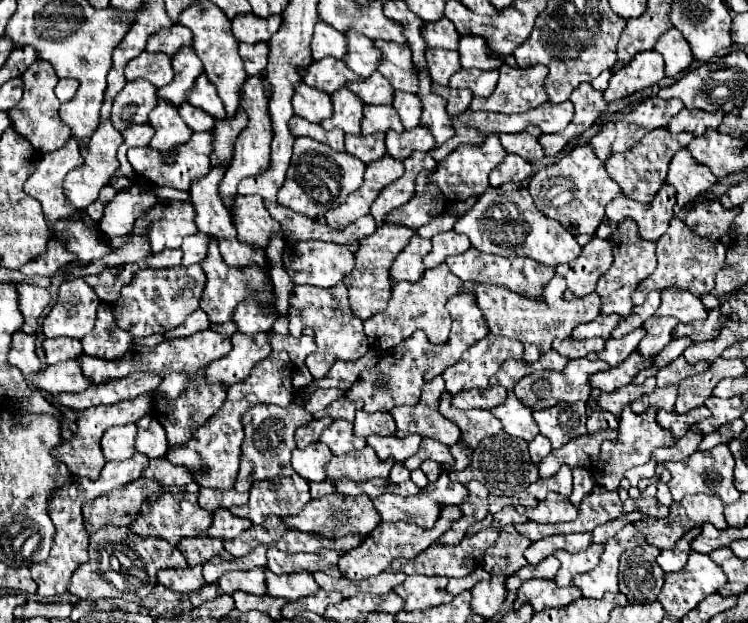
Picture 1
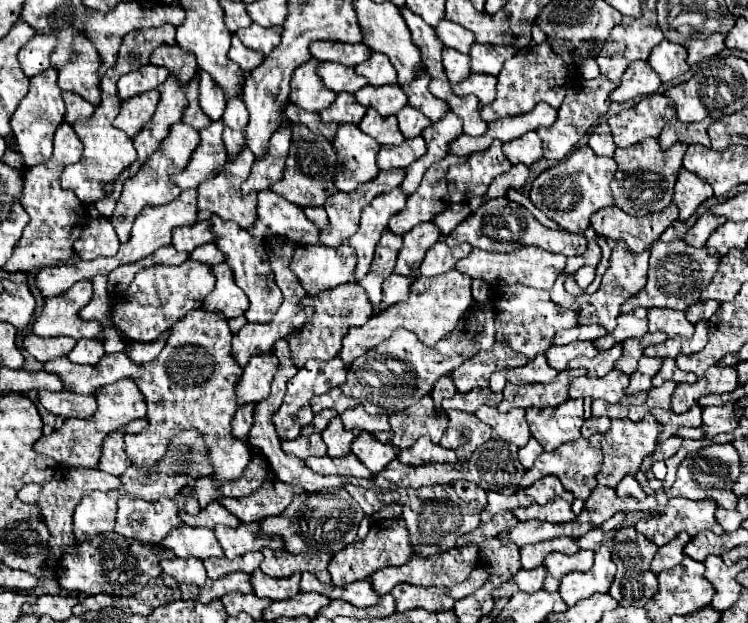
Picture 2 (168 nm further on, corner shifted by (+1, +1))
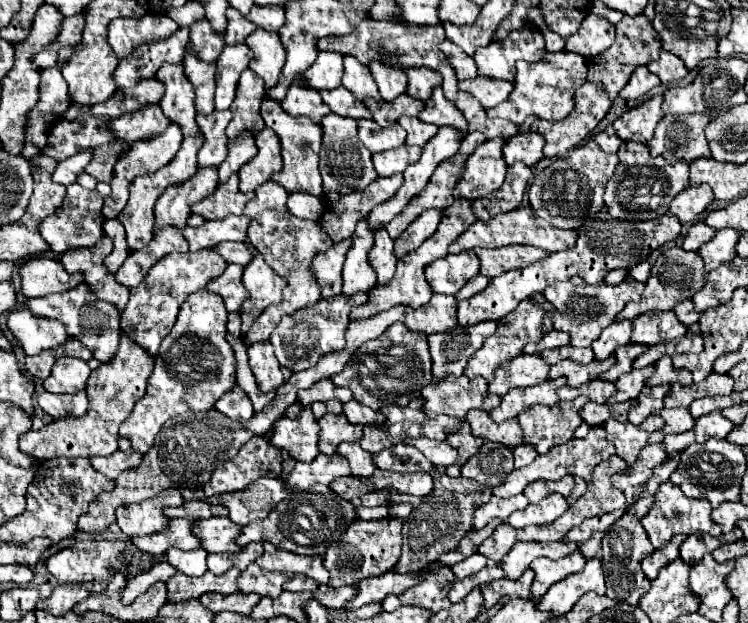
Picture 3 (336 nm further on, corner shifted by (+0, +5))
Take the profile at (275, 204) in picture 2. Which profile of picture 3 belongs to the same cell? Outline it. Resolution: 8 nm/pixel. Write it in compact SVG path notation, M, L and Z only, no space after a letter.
M269 180L267 184L263 184L263 186L259 186L259 188L255 190L255 198L247 202L243 214L249 216L249 218L255 218L255 216L257 216L259 212L263 212L263 210L287 212L287 206L285 206L287 196L289 196L289 192L287 192L283 186L279 186L277 182Z

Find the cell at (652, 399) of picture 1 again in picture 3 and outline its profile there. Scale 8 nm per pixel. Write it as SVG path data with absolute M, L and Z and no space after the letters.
M645 386L637 398L637 406L629 412L631 424L641 424L649 414L655 414L663 408L663 398L669 392L669 386Z

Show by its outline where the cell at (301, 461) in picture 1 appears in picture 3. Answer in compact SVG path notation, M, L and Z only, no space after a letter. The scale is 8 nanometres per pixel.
M309 406L301 410L297 418L279 418L273 428L271 428L271 438L273 446L283 448L289 452L291 458L297 462L313 462L315 456L319 454L317 448L317 436L319 434L319 424L313 418L313 412Z

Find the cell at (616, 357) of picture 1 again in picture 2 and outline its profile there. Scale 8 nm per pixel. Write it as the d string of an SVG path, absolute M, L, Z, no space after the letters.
M614 344L610 350L598 352L594 358L576 358L570 366L586 368L588 376L606 376L610 370L614 370L614 364L620 356L622 356L622 344Z

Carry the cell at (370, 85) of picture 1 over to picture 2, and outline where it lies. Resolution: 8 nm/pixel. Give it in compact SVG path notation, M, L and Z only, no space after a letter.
M386 84L386 86L364 86L362 90L358 90L356 100L360 104L364 104L366 108L372 106L376 108L382 116L390 116L396 114L402 106L406 106L406 94L402 92L402 88L398 84Z

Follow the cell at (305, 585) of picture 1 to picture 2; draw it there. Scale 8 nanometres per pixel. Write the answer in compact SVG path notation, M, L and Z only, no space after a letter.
M258 570L252 574L254 594L262 598L272 598L272 600L286 600L300 592L300 576L302 574L296 572L294 576L288 576L286 580L274 580L266 576L262 570Z

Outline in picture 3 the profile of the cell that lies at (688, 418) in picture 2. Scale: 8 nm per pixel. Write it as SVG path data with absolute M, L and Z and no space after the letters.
M663 408L659 412L659 416L665 420L665 428L663 428L665 434L681 434L681 432L691 430L695 424L695 420L687 408L675 408L675 410Z

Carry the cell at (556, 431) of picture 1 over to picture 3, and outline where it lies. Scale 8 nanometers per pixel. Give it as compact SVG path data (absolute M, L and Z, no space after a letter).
M579 396L571 402L559 402L551 408L543 406L543 414L537 408L521 412L517 416L523 430L523 444L533 446L539 454L545 454L553 444L563 444L573 438L575 428L583 422L579 420L579 410L589 400Z

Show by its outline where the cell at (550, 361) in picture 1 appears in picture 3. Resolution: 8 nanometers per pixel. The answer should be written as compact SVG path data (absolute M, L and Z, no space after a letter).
M521 354L519 358L499 364L495 370L495 380L489 382L489 392L505 396L511 388L527 388L547 380L549 364L541 360L539 354Z

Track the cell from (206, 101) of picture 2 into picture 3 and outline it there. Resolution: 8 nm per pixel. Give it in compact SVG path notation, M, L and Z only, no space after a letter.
M245 44L225 46L219 60L217 60L217 74L215 74L215 108L227 110L235 98L235 88L239 82L241 72L247 68L251 60L251 50Z

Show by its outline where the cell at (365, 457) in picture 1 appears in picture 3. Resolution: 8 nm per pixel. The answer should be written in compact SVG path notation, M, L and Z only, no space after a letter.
M319 454L311 464L295 464L295 468L285 478L285 488L291 492L309 490L315 484L331 484L339 476L349 476L347 460L343 456Z

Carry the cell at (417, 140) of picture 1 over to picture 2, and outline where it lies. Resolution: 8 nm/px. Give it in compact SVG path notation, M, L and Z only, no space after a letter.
M422 136L408 138L398 146L382 146L378 152L378 166L380 166L380 170L408 168L424 152L426 152L426 142Z

